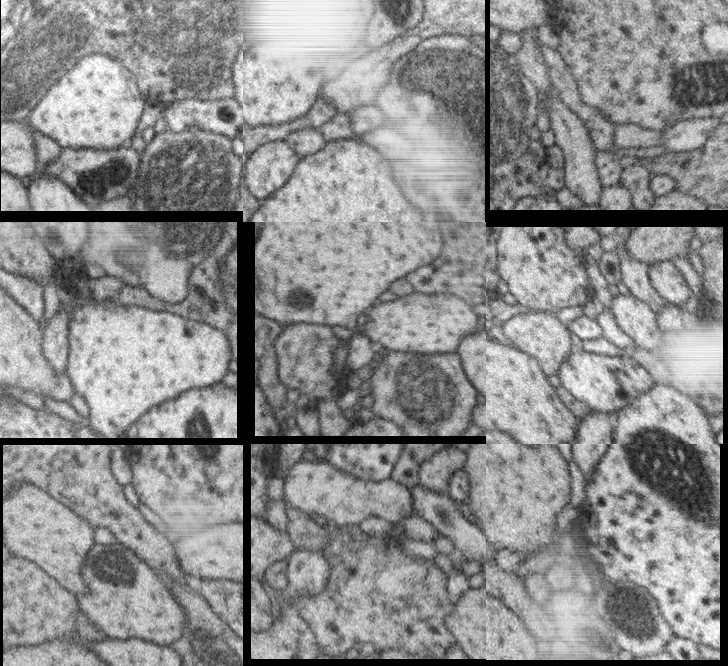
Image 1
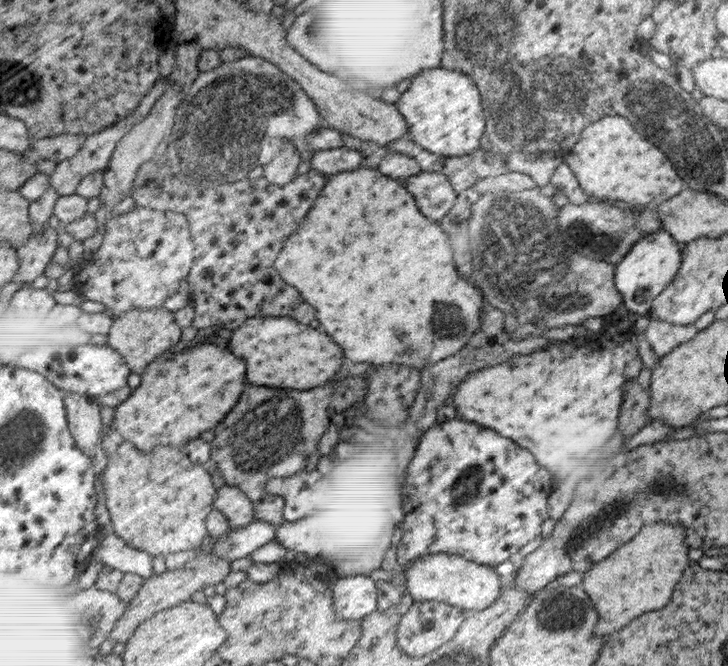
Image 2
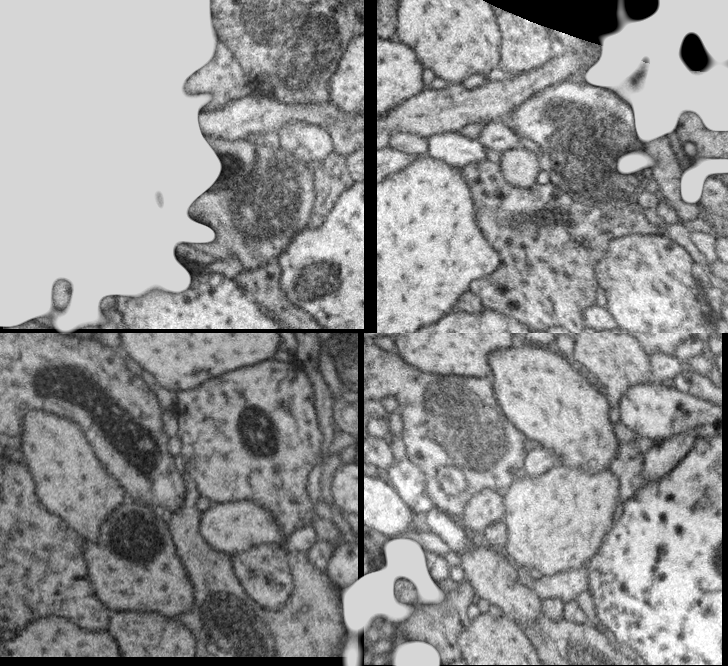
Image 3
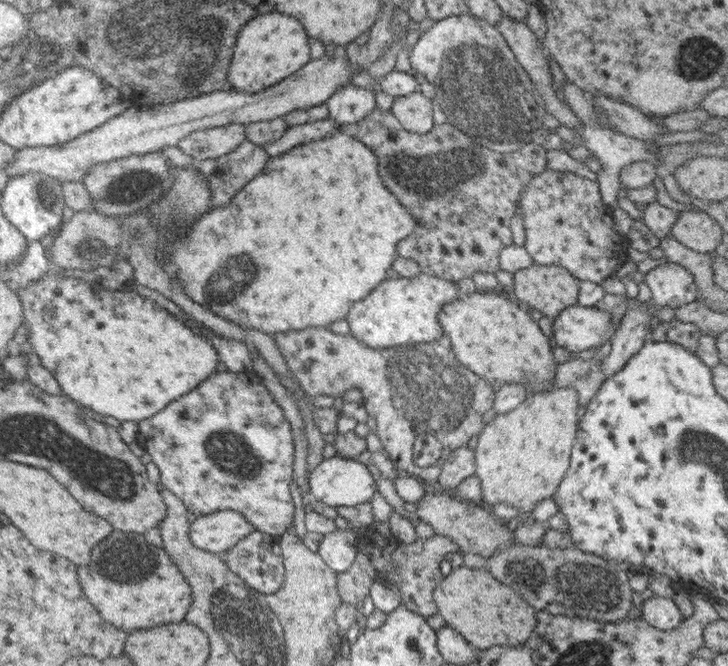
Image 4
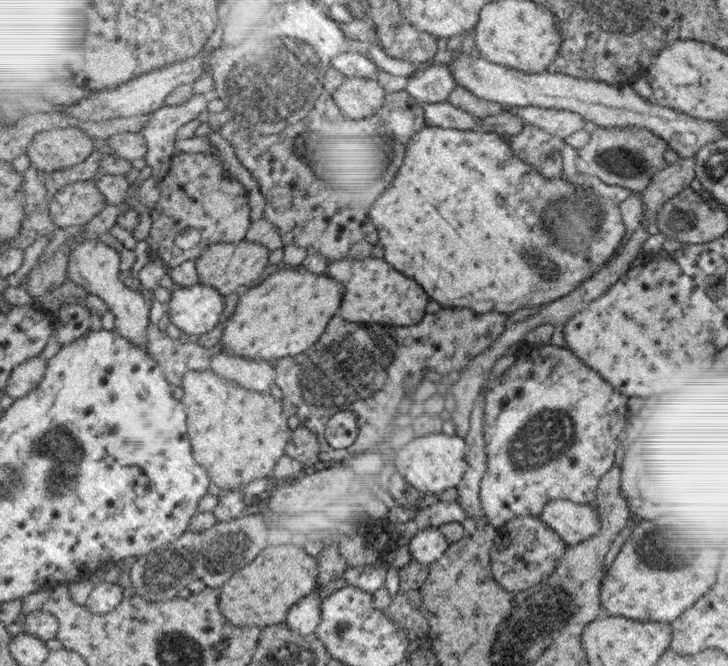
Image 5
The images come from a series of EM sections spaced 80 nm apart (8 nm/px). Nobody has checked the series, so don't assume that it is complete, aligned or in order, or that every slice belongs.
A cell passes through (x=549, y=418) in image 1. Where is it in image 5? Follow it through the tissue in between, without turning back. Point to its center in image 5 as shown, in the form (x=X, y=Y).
(x=285, y=316)

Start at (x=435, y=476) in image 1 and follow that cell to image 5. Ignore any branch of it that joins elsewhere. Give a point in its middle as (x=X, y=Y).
(x=303, y=445)

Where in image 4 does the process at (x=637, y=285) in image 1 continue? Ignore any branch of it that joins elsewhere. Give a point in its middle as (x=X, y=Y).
(x=658, y=219)

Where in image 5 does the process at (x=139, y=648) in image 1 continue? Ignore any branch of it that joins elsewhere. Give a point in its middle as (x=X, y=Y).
(x=619, y=649)

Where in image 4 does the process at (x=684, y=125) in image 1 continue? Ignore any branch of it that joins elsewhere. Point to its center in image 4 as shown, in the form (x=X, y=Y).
(x=722, y=102)

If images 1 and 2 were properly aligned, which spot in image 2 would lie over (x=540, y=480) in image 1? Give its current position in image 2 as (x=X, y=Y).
(x=132, y=494)

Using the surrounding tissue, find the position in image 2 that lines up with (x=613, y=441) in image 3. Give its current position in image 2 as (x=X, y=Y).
(x=128, y=406)

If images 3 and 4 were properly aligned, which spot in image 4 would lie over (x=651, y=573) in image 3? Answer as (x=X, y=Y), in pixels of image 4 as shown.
(x=630, y=476)

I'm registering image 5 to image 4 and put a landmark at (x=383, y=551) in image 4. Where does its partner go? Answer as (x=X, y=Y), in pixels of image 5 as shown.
(x=379, y=534)

